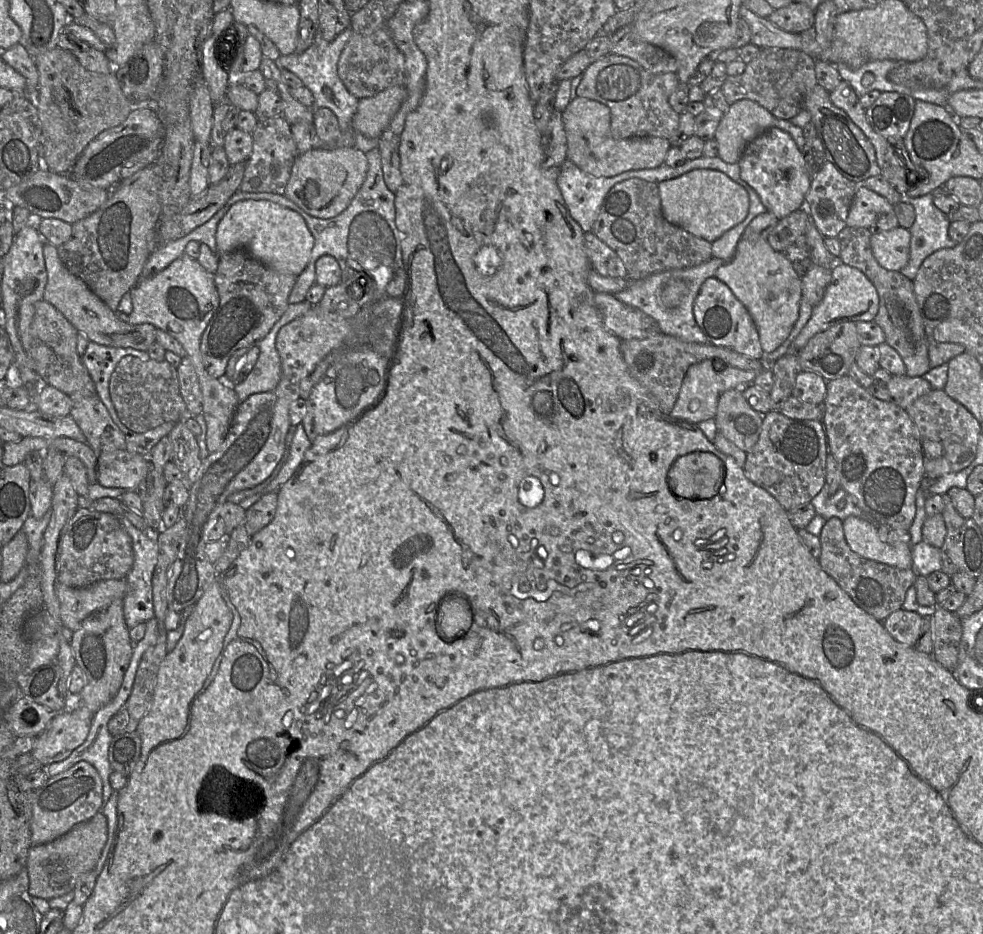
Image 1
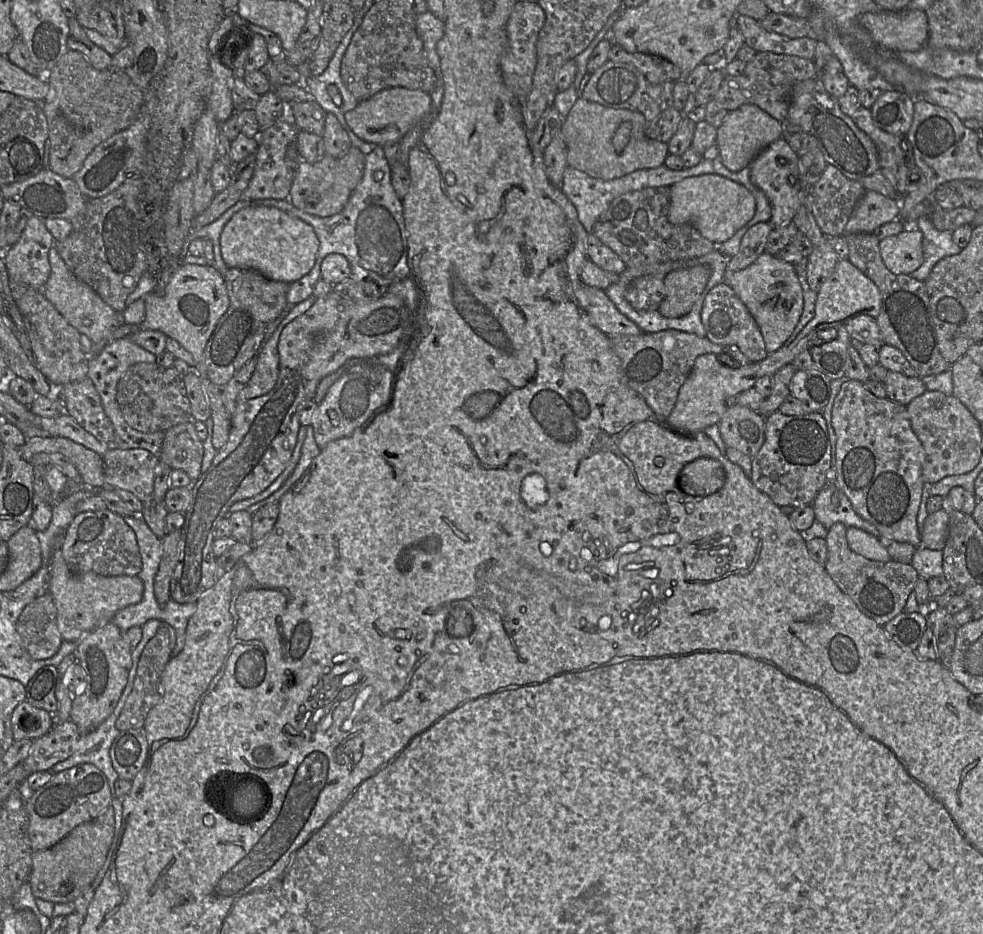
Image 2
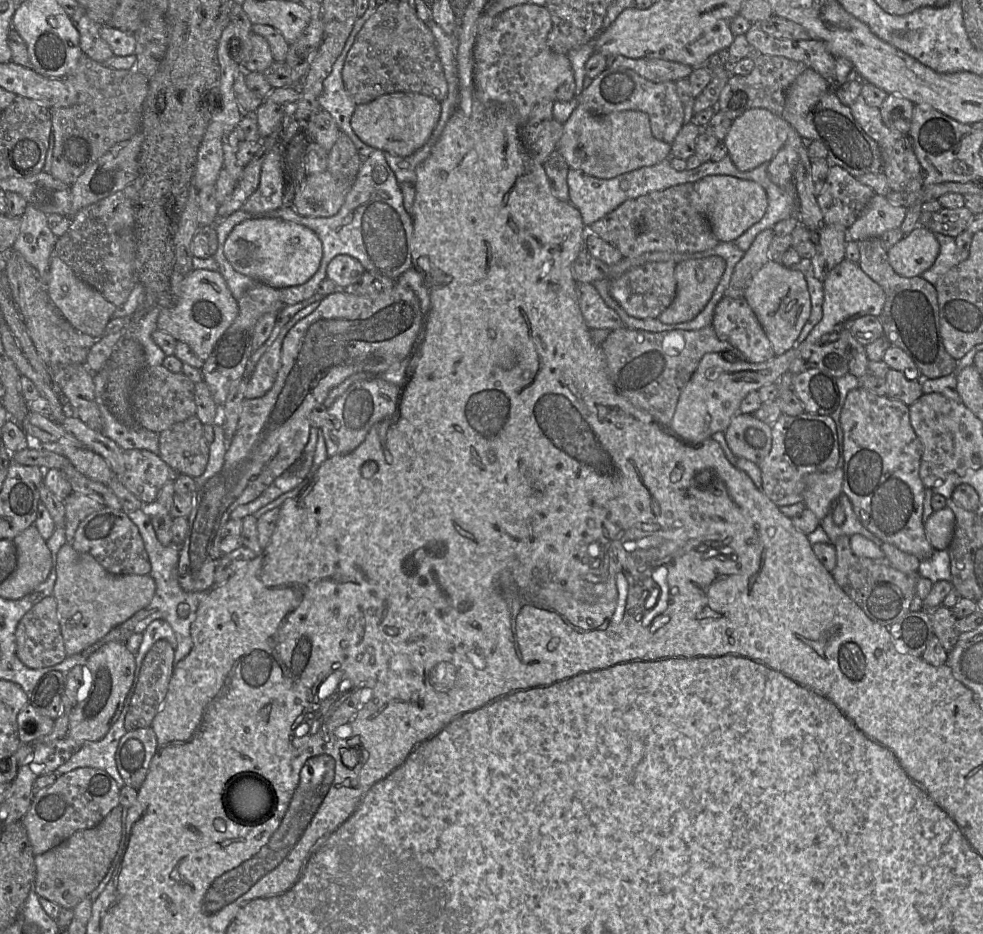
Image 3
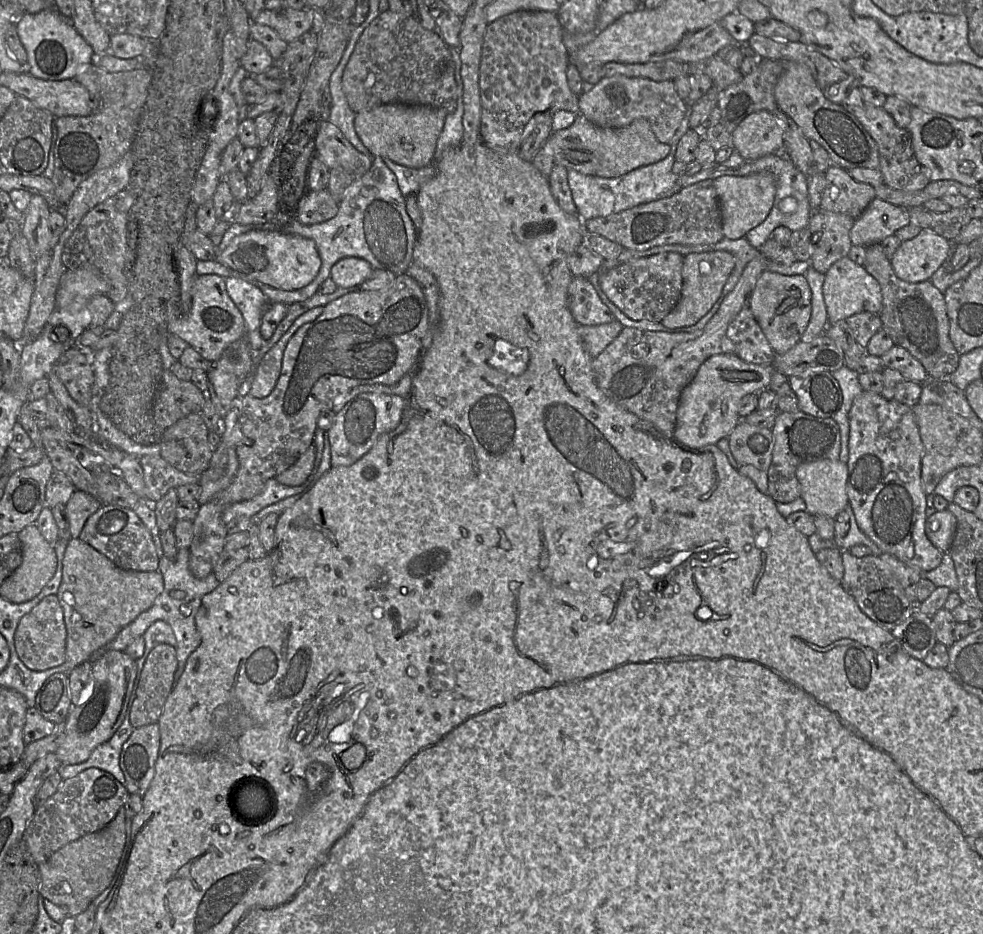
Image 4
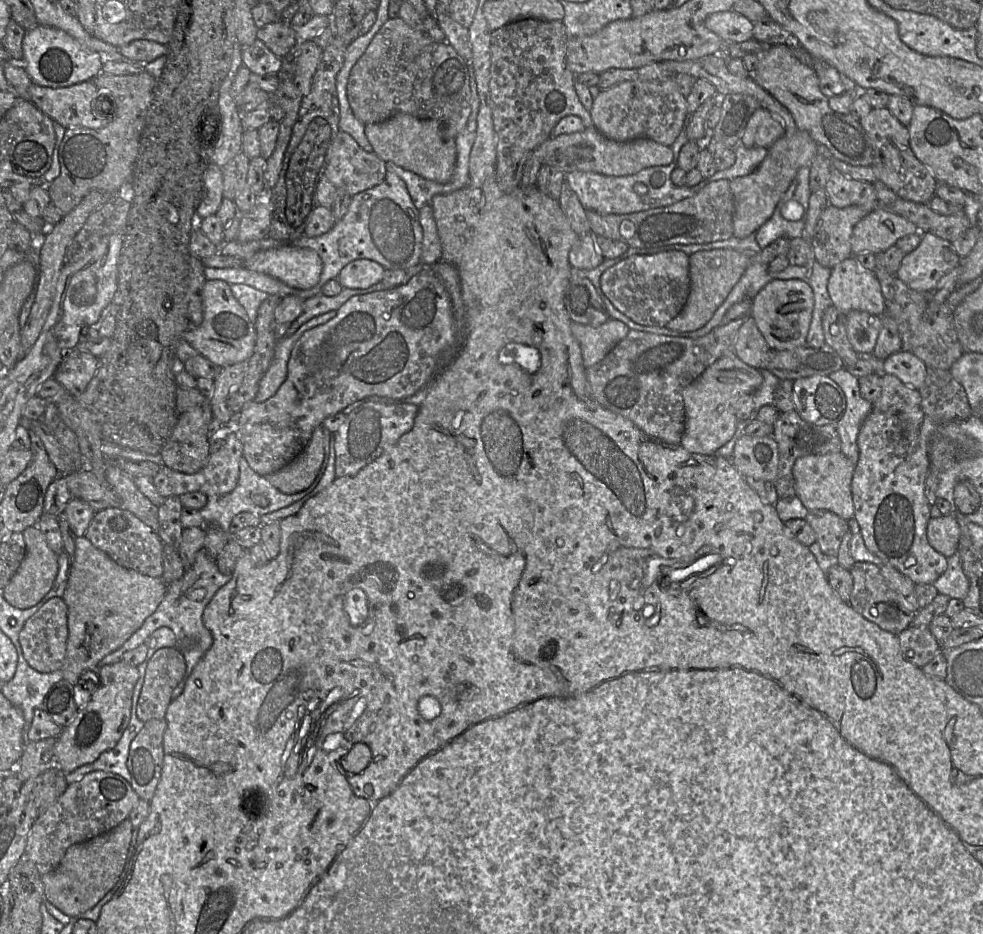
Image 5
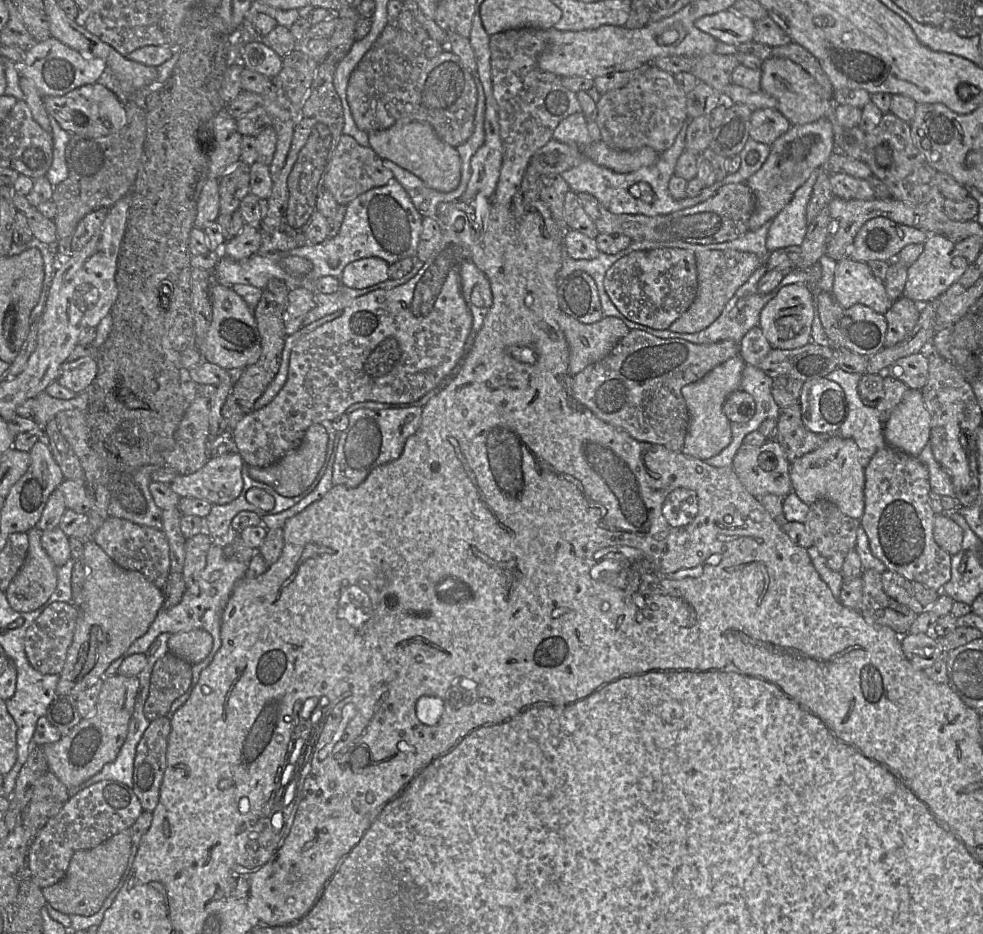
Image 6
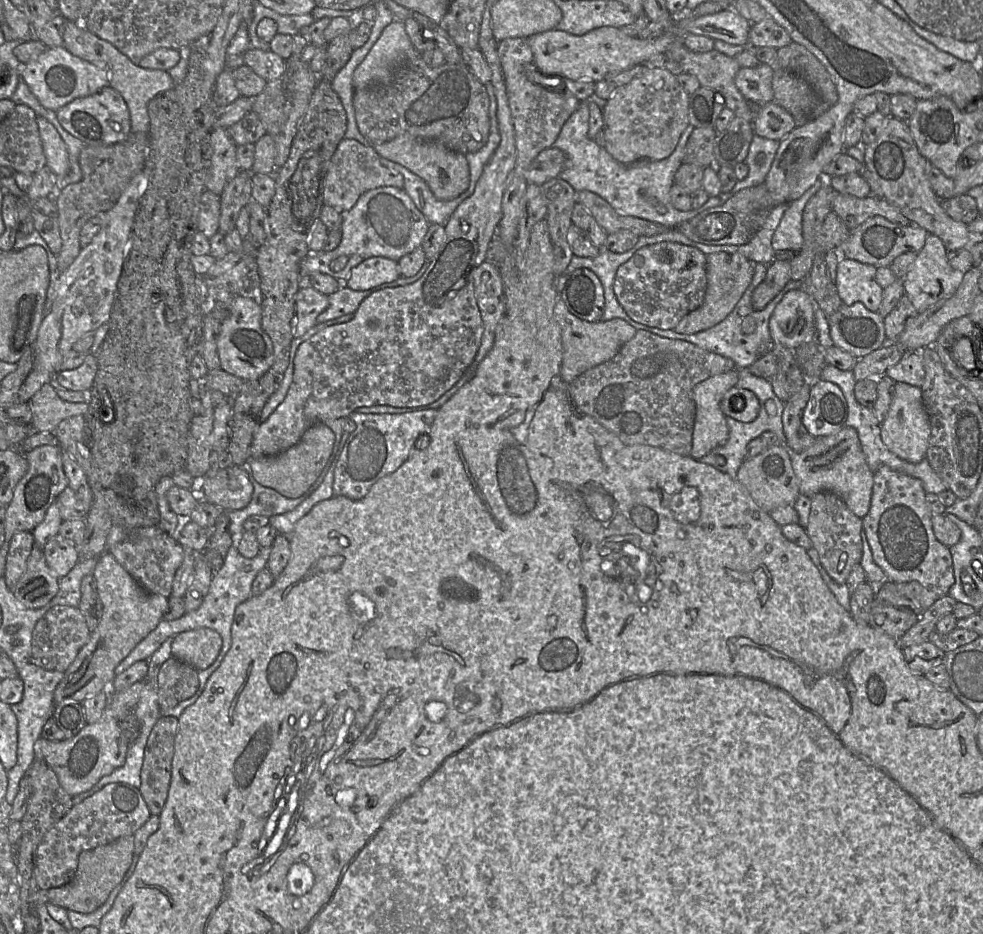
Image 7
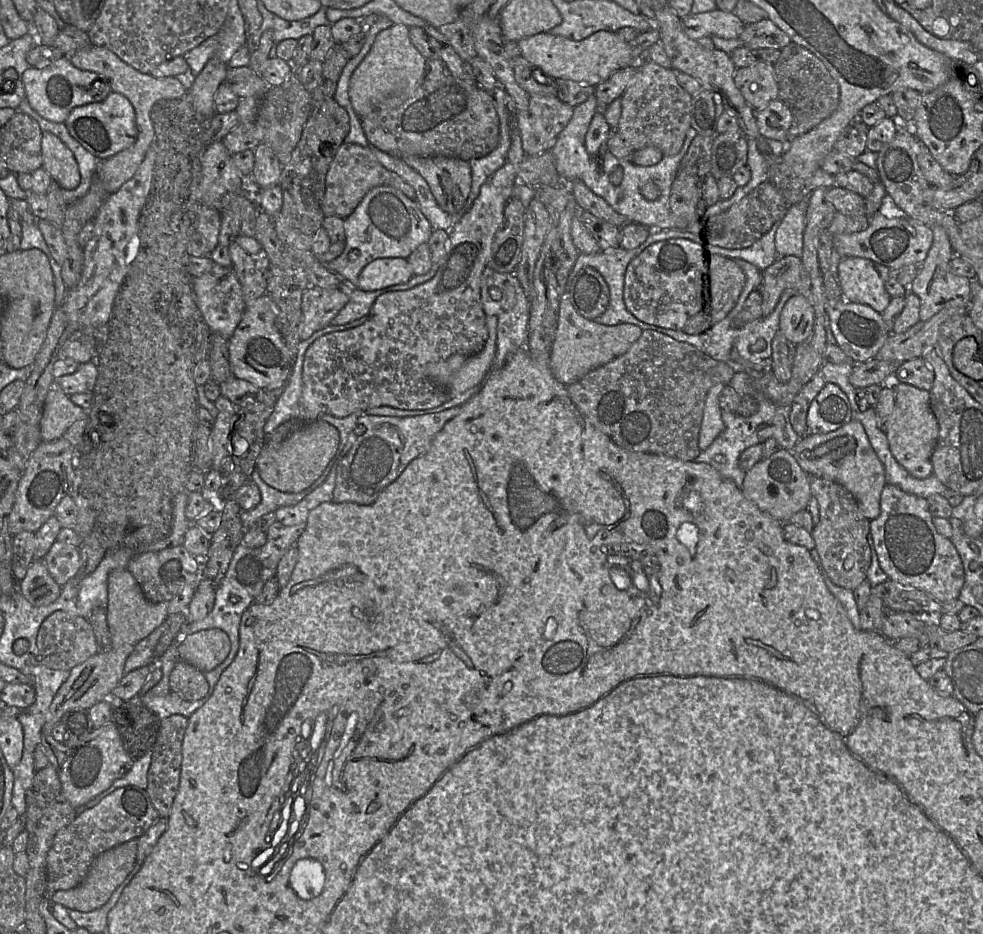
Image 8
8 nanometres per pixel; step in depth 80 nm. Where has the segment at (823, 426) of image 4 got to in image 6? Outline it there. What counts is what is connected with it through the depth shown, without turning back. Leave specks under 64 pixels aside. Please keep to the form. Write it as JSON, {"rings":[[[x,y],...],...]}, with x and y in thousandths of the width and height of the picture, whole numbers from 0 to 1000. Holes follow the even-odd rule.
{"rings":[[[813,431],[793,438],[789,472],[795,476],[805,497],[820,485],[838,476],[844,467],[828,464],[820,458],[815,448]]]}

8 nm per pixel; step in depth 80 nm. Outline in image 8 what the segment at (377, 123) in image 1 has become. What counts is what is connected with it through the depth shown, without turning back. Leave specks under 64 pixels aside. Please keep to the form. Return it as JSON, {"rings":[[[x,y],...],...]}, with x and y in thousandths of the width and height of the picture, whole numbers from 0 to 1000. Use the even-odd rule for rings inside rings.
{"rings":[[[404,167],[435,196],[446,219],[456,229],[470,226],[479,206],[477,173],[452,168]]]}

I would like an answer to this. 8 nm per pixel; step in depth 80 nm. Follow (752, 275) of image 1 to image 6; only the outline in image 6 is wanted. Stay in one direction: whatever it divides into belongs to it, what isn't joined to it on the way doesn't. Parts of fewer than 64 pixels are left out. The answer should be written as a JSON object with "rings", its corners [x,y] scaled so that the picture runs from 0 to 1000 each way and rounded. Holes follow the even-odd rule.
{"rings":[[[803,304],[793,307],[789,316],[773,334],[772,348],[784,373],[805,375],[825,366],[828,340],[827,316],[820,304]]]}

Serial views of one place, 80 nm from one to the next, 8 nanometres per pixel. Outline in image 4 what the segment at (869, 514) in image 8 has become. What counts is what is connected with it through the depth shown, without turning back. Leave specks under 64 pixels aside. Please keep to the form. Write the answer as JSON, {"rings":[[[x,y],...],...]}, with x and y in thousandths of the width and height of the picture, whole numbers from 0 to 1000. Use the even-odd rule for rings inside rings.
{"rings":[[[833,493],[810,502],[815,533],[826,552],[849,556],[864,540],[861,517],[863,500],[854,493]]]}

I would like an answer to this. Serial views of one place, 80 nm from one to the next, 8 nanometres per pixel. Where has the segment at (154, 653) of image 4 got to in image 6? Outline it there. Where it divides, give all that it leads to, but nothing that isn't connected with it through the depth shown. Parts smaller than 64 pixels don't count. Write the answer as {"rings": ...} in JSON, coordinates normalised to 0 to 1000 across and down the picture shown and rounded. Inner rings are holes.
{"rings":[[[171,698],[160,706],[153,724],[146,764],[153,772],[173,767],[174,754],[195,736],[195,711]]]}

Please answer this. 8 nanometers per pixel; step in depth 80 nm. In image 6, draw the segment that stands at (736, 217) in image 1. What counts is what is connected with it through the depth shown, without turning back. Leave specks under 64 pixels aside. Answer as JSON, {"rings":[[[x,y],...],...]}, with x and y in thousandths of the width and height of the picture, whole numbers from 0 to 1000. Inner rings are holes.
{"rings":[[[835,126],[819,134],[806,134],[785,155],[775,179],[759,195],[768,211],[768,224],[762,234],[762,247],[768,247],[788,231],[806,213],[824,187],[835,181],[849,162],[847,134],[841,126]]]}

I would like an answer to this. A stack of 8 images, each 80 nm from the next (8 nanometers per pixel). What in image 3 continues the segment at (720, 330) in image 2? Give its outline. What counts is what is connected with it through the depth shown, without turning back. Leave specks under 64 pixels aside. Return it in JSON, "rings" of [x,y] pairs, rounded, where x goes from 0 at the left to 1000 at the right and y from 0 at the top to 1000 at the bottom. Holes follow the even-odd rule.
{"rings":[[[734,318],[726,331],[723,348],[730,363],[750,373],[759,388],[775,389],[788,381],[758,319]]]}

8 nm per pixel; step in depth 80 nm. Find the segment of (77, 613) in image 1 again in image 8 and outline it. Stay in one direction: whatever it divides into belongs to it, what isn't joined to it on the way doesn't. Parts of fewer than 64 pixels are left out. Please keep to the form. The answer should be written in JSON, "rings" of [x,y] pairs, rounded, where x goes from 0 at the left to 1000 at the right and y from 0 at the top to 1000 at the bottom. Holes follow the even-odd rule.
{"rings":[[[117,609],[110,617],[108,663],[113,681],[111,696],[101,698],[71,717],[70,725],[56,743],[49,764],[64,767],[76,758],[92,759],[100,752],[111,749],[126,722],[126,710],[137,691],[165,668],[171,660],[171,645],[154,645],[129,609]]]}

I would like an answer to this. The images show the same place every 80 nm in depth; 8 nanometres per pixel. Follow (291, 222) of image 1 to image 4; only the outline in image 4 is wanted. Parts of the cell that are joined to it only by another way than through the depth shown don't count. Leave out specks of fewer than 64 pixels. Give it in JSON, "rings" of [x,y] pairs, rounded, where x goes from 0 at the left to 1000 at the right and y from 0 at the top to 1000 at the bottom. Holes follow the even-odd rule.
{"rings":[[[256,245],[238,254],[230,267],[219,276],[220,279],[238,290],[253,302],[266,302],[282,309],[302,310],[315,304],[326,290],[328,278],[317,256],[288,251],[279,246]]]}

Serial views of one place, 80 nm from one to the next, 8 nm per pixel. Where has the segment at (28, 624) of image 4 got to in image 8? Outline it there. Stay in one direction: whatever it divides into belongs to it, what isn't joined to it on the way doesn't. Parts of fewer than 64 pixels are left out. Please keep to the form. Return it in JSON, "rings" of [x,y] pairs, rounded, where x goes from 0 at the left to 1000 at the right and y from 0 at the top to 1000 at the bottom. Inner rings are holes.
{"rings":[[[56,654],[43,666],[38,678],[37,691],[39,695],[37,706],[40,711],[57,717],[71,718],[102,696],[90,664],[66,654]]]}

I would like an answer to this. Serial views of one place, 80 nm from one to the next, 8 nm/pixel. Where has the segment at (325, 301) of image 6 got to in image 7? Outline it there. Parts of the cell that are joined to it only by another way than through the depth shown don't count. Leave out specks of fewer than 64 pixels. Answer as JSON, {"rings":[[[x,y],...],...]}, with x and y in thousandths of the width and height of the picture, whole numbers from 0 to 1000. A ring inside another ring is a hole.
{"rings":[[[343,299],[345,310],[333,316],[335,327],[322,339],[322,346],[342,342],[350,337],[359,337],[367,323],[378,315],[375,310],[361,312],[356,309],[351,300]]]}

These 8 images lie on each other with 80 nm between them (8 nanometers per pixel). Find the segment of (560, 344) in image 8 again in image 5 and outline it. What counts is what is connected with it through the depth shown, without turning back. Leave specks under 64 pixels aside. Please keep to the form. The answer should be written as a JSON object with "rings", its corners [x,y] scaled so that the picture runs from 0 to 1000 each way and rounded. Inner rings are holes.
{"rings":[[[623,340],[607,349],[581,344],[580,352],[590,368],[595,394],[610,388],[641,353],[633,344]]]}

